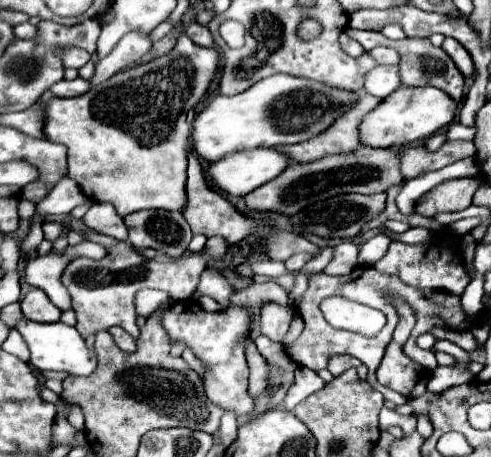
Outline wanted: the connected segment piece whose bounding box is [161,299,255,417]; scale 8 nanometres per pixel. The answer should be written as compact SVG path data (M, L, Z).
M177 301L169 311L163 315L163 327L171 339L181 339L187 345L193 345L191 351L199 357L205 365L203 371L203 385L205 395L209 401L219 405L225 411L233 411L237 417L251 415L255 401L247 391L249 369L245 361L245 345L243 339L249 333L249 313L245 309L229 309L225 313L207 313L201 309L197 301Z

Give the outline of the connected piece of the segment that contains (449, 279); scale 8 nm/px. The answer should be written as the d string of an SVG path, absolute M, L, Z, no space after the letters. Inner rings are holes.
M439 231L433 235L433 241L421 243L421 245L407 245L401 241L391 241L387 253L373 265L379 273L401 277L407 285L417 285L421 289L437 289L437 291L449 291L453 295L461 295L463 289L469 285L471 277L463 265L461 257L461 237L453 235L449 231ZM437 239L451 239L451 241L437 241Z

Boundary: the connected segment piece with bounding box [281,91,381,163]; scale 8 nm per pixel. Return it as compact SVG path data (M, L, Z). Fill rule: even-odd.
M361 91L357 97L357 105L353 105L353 109L345 113L345 117L337 117L337 121L333 121L333 125L325 129L325 133L319 133L317 137L297 145L285 145L281 147L281 153L285 153L291 163L307 163L325 155L355 151L359 147L357 125L369 109L379 105L379 101L381 99Z

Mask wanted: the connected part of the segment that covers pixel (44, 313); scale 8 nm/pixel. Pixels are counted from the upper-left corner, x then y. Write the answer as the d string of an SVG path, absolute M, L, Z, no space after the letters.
M31 289L21 299L21 311L25 319L39 323L55 323L61 317L61 311L49 301L49 297L41 289Z

